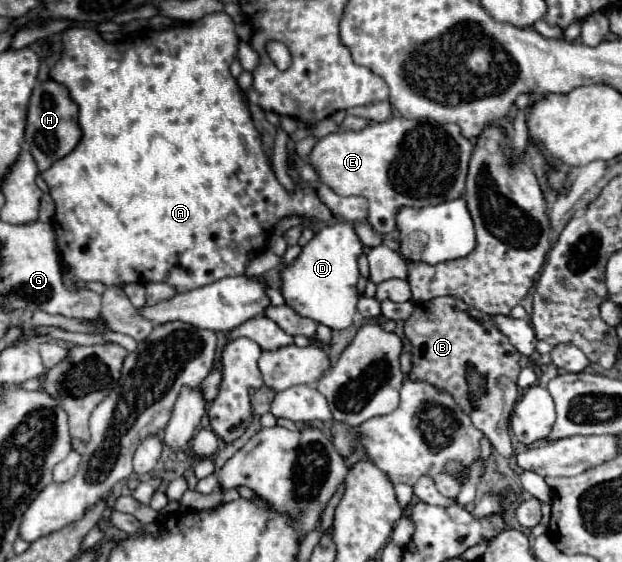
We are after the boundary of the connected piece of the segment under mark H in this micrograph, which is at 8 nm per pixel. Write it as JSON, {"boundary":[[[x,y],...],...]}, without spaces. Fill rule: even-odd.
{"boundary":[[[55,81],[39,83],[33,89],[29,111],[27,111],[27,127],[25,127],[25,143],[29,153],[33,155],[39,171],[45,171],[61,157],[69,155],[81,139],[81,129],[77,125],[77,105],[71,101],[69,91]]]}

